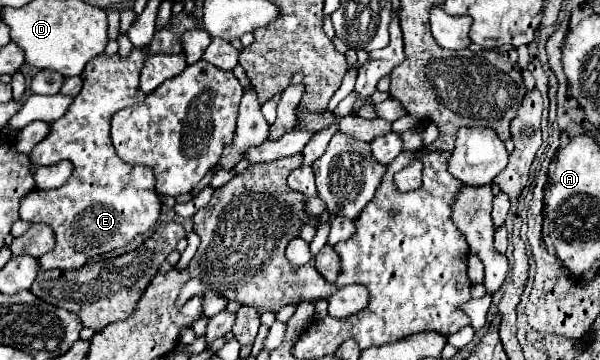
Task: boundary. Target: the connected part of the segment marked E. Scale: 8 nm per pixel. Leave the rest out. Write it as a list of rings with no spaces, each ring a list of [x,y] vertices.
[[[133,48],[131,56],[125,60],[121,60],[119,56],[109,58],[105,54],[93,58],[81,74],[83,88],[81,88],[79,96],[75,96],[71,108],[65,112],[63,118],[59,118],[55,124],[51,124],[49,136],[31,150],[29,158],[35,164],[51,166],[62,160],[69,160],[73,164],[73,174],[63,186],[59,186],[55,190],[33,190],[21,200],[19,218],[25,222],[47,222],[47,226],[51,226],[53,234],[55,234],[55,248],[39,258],[39,264],[43,270],[51,270],[51,268],[77,270],[89,258],[95,258],[99,254],[127,246],[137,234],[147,232],[159,220],[161,198],[155,192],[155,174],[147,166],[133,166],[133,164],[123,162],[113,152],[113,144],[109,138],[111,116],[115,112],[127,108],[129,104],[139,104],[139,92],[141,92],[139,72],[143,68],[145,56],[147,56],[145,50]]]

